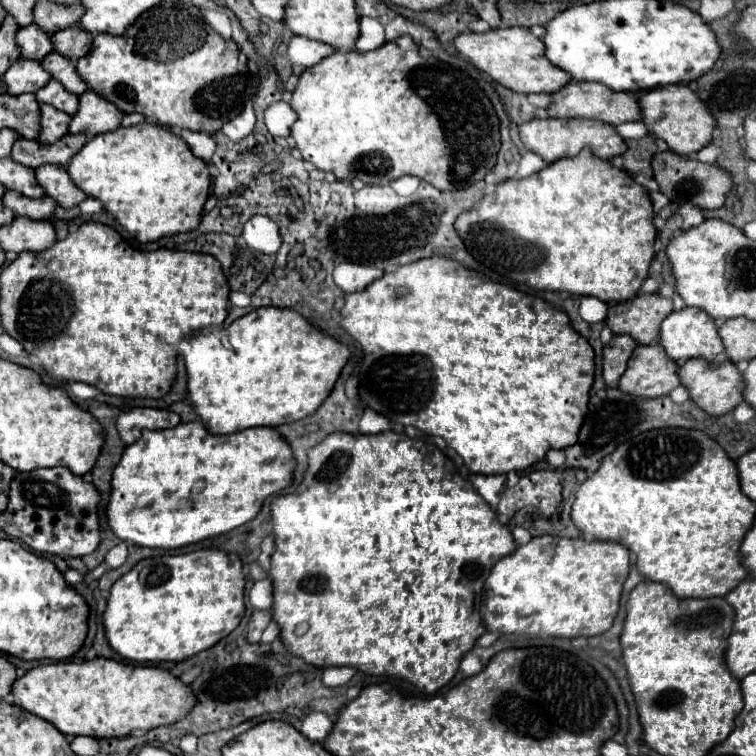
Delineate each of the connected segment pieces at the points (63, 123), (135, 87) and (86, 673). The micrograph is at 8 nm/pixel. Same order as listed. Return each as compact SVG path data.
M40 104L38 142L40 144L58 142L64 134L68 134L68 122L70 122L70 116L66 112L60 112L60 110L54 110L52 106Z
M164 2L164 6L146 10L122 36L98 34L92 42L92 50L76 62L76 70L90 90L98 92L118 110L124 114L140 112L148 122L156 120L160 126L180 126L186 130L214 134L222 124L226 124L242 110L246 100L248 66L238 62L238 46L210 30L204 24L198 8L182 2Z
M108 658L40 664L12 684L12 704L50 722L64 736L122 738L130 730L174 724L194 706L188 684L164 668L122 664Z

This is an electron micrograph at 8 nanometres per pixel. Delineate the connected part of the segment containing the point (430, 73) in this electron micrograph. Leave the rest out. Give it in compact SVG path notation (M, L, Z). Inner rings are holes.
M400 36L398 38L398 44L396 42L386 42L384 46L372 50L372 52L356 52L356 50L350 50L350 52L334 52L330 54L328 58L324 58L322 62L318 62L316 66L312 68L306 68L300 78L298 78L298 84L292 92L292 98L290 98L290 106L294 108L294 112L298 114L298 120L294 122L292 130L290 130L290 138L294 140L294 148L300 152L302 160L314 164L318 170L324 170L324 172L332 172L340 182L352 182L354 178L362 180L364 184L388 184L396 178L402 178L402 176L416 176L428 184L432 184L434 188L442 190L442 192L454 192L454 190L464 190L464 188L470 188L474 186L476 182L480 182L496 164L496 152L500 148L500 130L498 130L498 118L494 114L494 108L490 104L490 100L486 98L486 94L476 86L476 82L466 74L466 72L460 72L450 66L450 64L444 64L436 58L422 58L420 52L418 52L418 46L412 42L412 38L408 36Z

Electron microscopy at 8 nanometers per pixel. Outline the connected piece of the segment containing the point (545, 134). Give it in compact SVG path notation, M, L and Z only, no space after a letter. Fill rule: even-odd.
M536 118L530 122L524 122L518 126L520 140L526 150L538 154L544 162L554 162L560 158L574 158L578 156L586 146L590 152L602 160L610 160L614 156L620 156L626 150L626 142L614 132L614 126L598 122L598 120L558 120L558 118ZM614 134L616 134L616 148L614 148Z

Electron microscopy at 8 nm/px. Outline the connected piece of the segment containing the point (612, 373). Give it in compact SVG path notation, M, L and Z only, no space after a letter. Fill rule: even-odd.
M612 336L602 350L602 378L606 386L616 386L626 370L626 362L632 356L636 342L630 336Z

